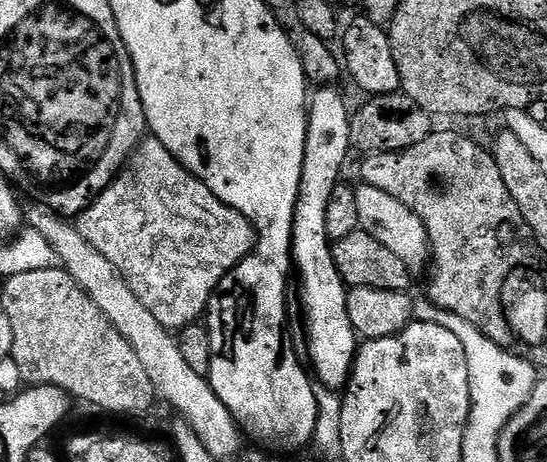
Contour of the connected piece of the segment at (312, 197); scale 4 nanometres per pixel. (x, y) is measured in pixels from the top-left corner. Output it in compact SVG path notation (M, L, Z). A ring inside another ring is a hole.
M334 85L324 86L316 89L309 98L305 160L301 168L299 203L295 206L291 233L291 260L297 278L299 274L299 302L303 305L303 322L307 325L307 350L311 353L310 365L313 367L314 377L322 385L339 392L346 387L347 379L351 377L357 335L349 320L349 287L337 272L337 264L331 251L333 243L327 231L329 196L333 196L333 188L340 185L339 173L342 172L347 157L353 154L352 111L347 110L346 100L335 89Z

